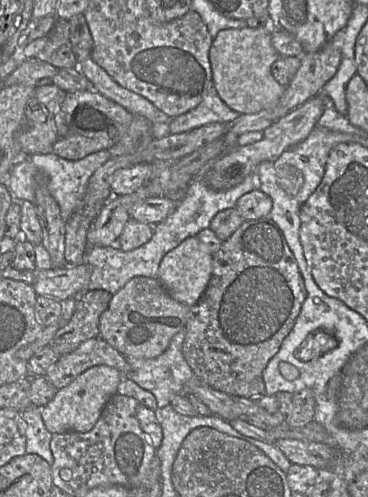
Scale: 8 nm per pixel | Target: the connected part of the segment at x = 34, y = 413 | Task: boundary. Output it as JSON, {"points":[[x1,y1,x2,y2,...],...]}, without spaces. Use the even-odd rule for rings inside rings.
{"points":[[31,405,20,412,22,419,26,423,26,454,37,454,51,466,54,461,50,449,53,435,43,423,41,409]]}

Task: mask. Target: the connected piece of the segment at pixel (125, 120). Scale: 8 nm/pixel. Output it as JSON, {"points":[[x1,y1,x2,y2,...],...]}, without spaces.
{"points":[[94,89,66,93,60,110,65,119,65,136,53,145,53,153,70,161,113,146,126,131,133,115]]}

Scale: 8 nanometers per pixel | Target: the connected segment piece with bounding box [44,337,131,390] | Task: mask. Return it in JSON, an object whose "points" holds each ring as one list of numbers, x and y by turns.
{"points":[[100,337,89,339,79,345,74,351,59,357,58,361,44,376,56,389,68,386,76,377,93,366,106,365,117,369,123,375,130,371,130,365,121,353]]}

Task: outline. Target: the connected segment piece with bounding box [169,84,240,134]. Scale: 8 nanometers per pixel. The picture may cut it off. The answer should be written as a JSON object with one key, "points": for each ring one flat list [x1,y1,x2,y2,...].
{"points":[[211,84,197,107,171,118,169,130,170,134,177,134,214,122,229,123,239,115,221,100,215,86]]}

